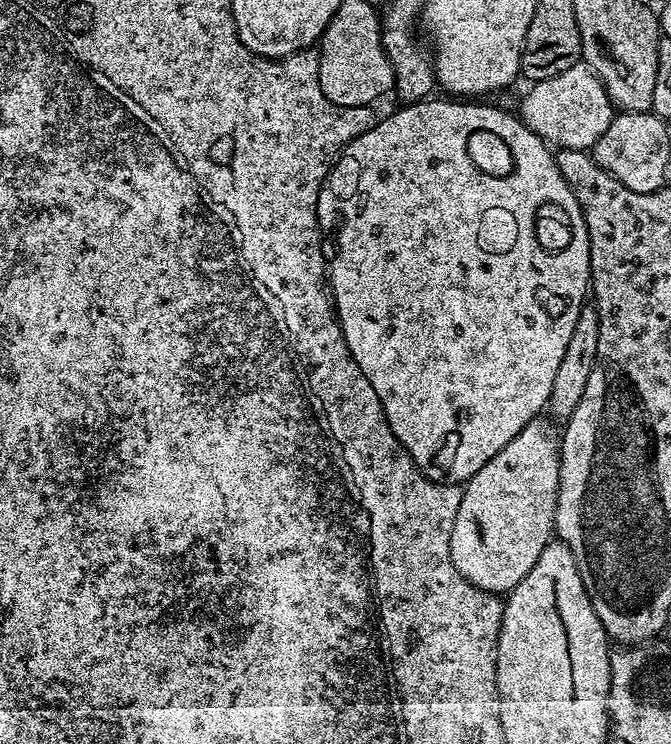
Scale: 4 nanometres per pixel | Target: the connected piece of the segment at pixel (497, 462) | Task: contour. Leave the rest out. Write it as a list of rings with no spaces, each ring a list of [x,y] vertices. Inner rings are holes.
[[[531,420],[478,474],[463,485],[464,497],[450,534],[454,570],[466,582],[493,594],[511,592],[538,562],[538,554],[553,539],[560,489],[558,432],[544,421]]]

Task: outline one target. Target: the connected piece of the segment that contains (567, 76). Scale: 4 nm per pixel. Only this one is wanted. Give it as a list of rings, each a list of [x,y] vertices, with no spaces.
[[[581,62],[562,70],[549,80],[538,80],[524,96],[518,115],[534,134],[557,149],[590,150],[606,134],[614,115],[614,105],[606,94],[604,84],[587,64]]]

